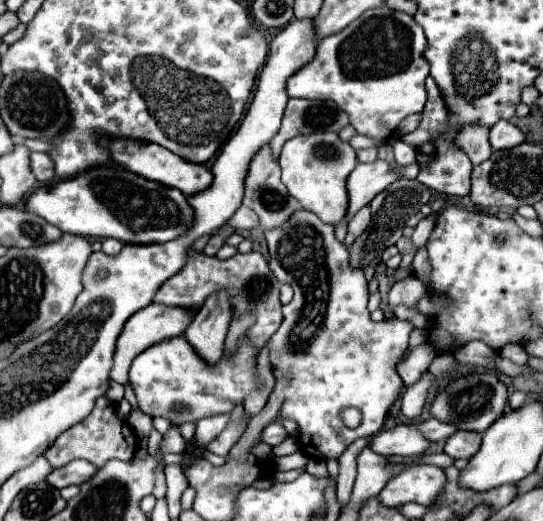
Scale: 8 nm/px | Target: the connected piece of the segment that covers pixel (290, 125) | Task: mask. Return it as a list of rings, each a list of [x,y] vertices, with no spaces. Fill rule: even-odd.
[[[289,99],[279,133],[271,139],[271,155],[277,161],[281,147],[295,135],[307,135],[315,131],[335,131],[339,133],[349,123],[347,113],[337,109],[333,101],[309,101],[309,99]]]

